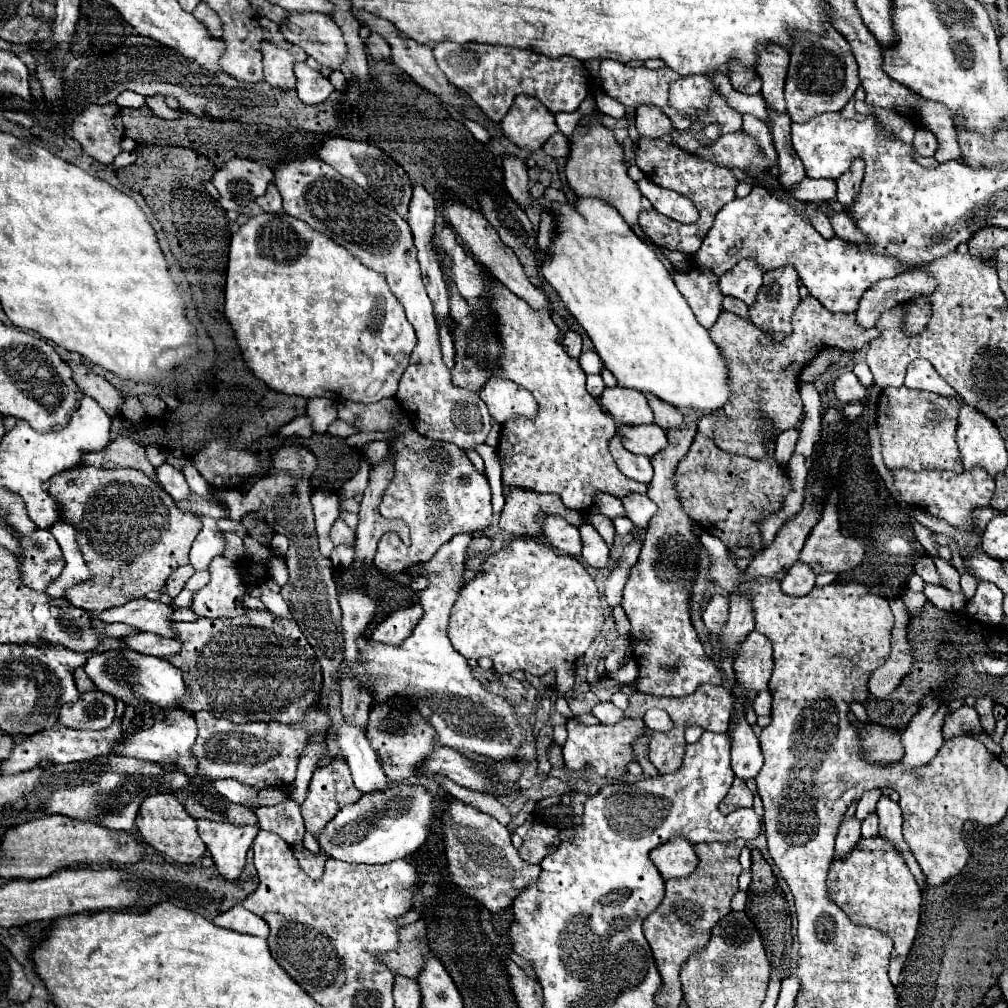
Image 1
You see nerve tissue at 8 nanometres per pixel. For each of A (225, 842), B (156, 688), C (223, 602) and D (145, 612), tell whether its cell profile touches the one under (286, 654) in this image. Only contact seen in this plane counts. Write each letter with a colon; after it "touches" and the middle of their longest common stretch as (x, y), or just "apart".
A: apart
B: touches (185, 682)
C: touches (222, 616)
D: touches (174, 629)

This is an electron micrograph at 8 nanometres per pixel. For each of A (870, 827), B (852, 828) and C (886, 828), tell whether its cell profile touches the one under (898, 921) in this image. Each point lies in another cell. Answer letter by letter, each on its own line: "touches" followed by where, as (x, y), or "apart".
A: touches (869, 838)
B: touches (849, 852)
C: touches (903, 860)

